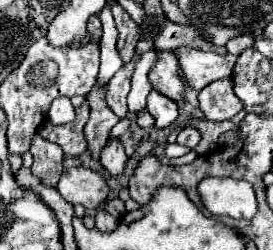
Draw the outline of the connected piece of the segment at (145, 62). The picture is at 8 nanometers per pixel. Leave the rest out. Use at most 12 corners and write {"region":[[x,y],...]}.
{"region":[[147,51],[135,63],[129,113],[145,109],[151,83],[147,69],[155,63],[155,51]]}

